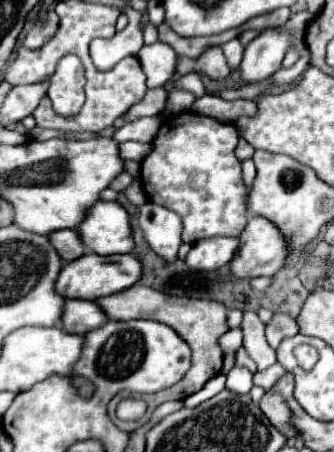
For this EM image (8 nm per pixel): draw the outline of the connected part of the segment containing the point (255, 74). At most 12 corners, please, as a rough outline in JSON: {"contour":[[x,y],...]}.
{"contour":[[265,29],[245,47],[239,65],[245,83],[281,69],[289,33]]}

